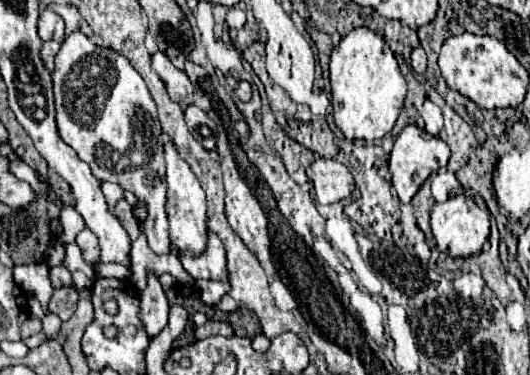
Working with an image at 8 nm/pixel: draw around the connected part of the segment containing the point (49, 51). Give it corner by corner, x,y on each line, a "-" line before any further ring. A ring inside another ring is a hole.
46,41
44,47
42,47
42,59
44,59
44,65
52,71
54,69
54,57
60,49
60,41

